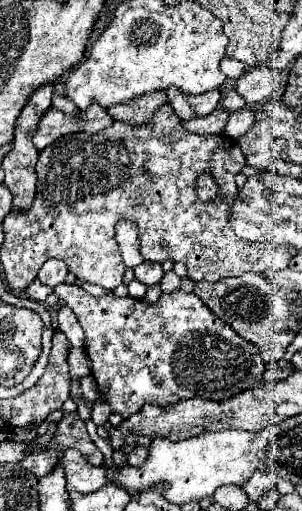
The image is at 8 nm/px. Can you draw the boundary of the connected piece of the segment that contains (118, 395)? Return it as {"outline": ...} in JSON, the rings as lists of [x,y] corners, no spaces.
{"outline":[[[66,283],[54,287],[54,293],[74,311],[78,323],[82,325],[86,333],[84,351],[90,359],[92,375],[98,383],[100,393],[110,403],[112,413],[122,415],[122,419],[136,415],[144,403],[168,405],[192,397],[222,401],[262,381],[264,359],[260,357],[260,349],[256,349],[256,345],[236,335],[234,329],[230,329],[230,325],[226,325],[214,313],[210,313],[194,293],[184,291],[176,291],[170,295],[162,293],[158,303],[154,305],[146,303],[144,299],[132,299],[132,297],[124,299],[114,295],[92,297],[82,287]]]}

